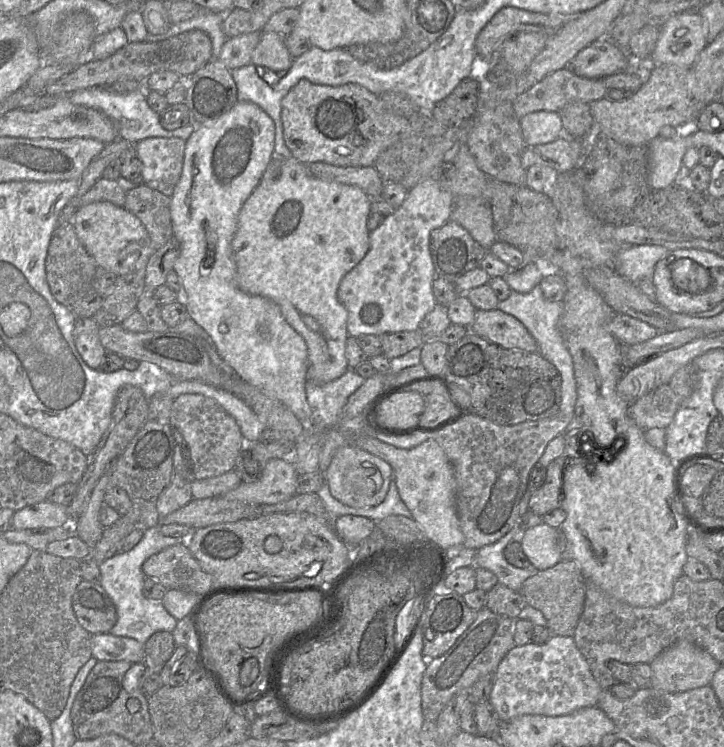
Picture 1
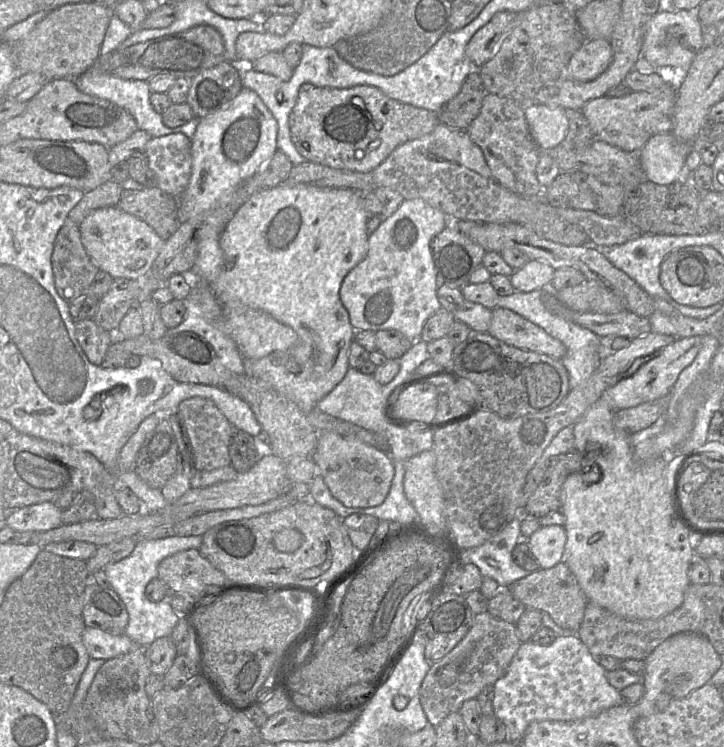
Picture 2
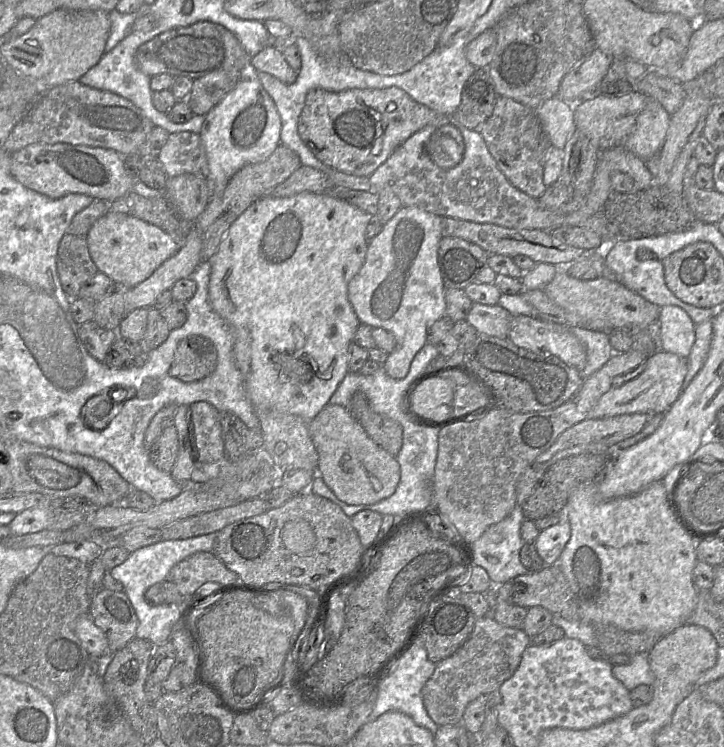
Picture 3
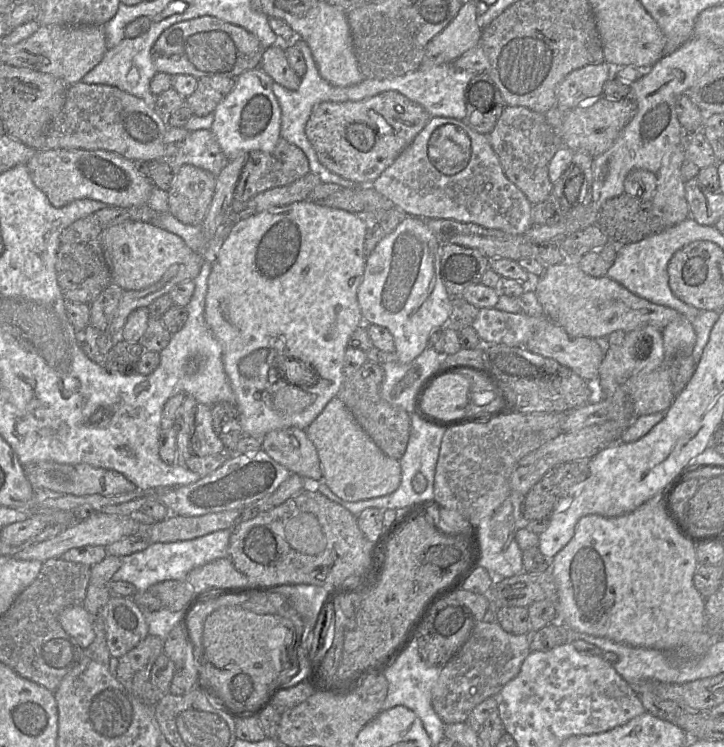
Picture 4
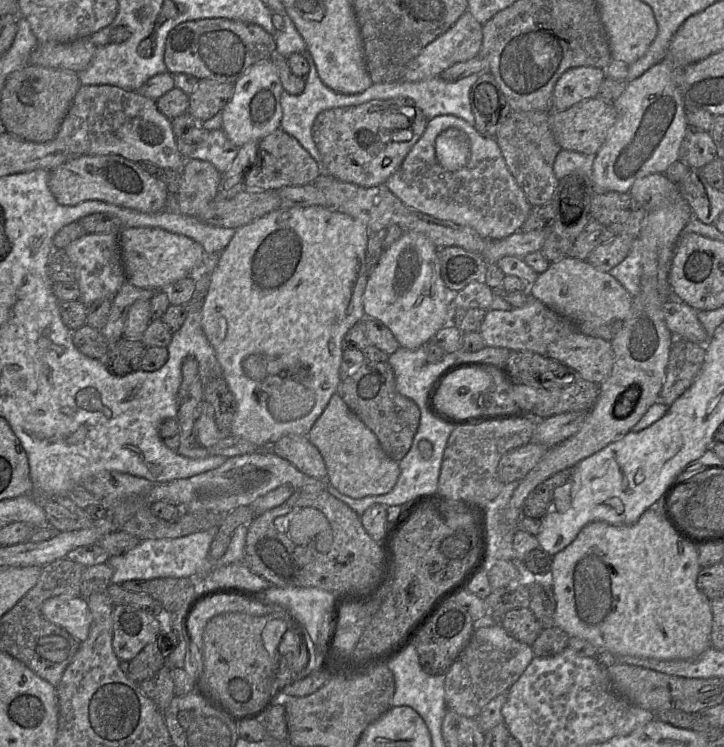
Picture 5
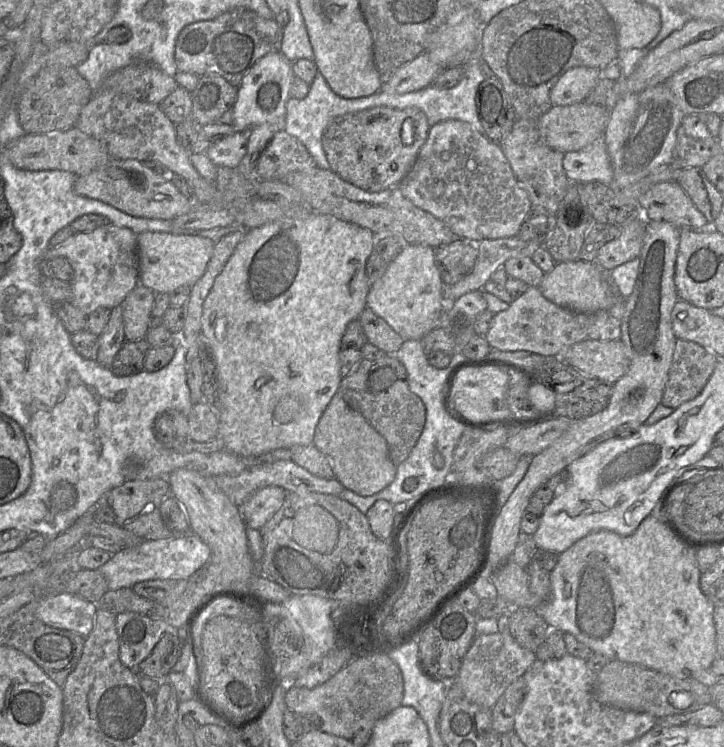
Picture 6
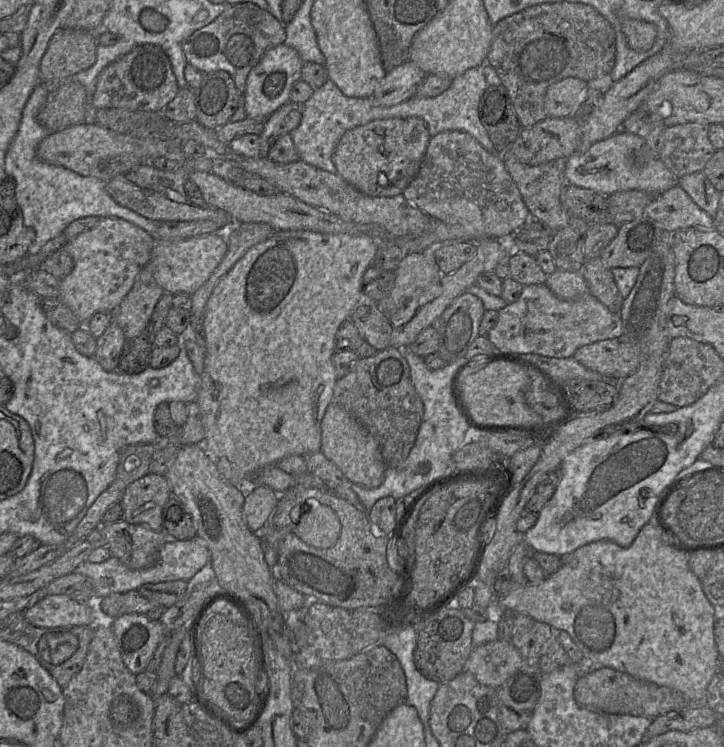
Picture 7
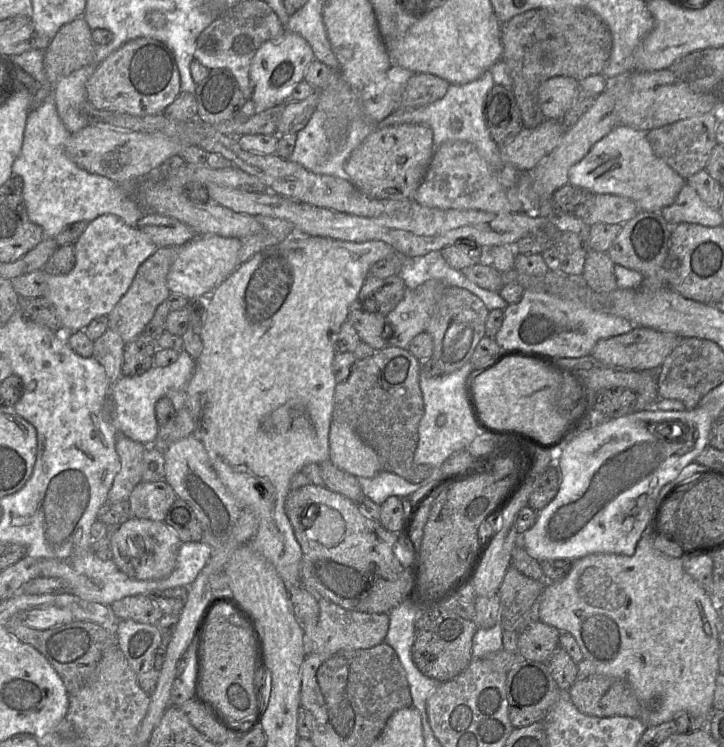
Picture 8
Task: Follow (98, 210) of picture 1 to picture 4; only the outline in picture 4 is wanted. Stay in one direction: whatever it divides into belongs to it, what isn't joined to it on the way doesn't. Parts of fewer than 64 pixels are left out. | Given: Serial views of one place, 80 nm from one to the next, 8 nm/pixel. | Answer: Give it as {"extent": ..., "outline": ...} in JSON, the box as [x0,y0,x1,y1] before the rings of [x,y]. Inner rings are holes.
{"extent":[99,221,193,290],"outline":[[[127,221],[104,228],[99,242],[110,260],[112,283],[123,290],[141,290],[151,286],[172,265],[183,262],[193,253],[176,234],[142,221]]]}

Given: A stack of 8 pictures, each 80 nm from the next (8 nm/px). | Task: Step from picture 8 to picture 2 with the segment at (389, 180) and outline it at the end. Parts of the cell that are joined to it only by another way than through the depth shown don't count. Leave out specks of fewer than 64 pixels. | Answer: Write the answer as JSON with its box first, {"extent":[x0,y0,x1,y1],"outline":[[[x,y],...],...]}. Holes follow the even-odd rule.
{"extent":[288,83,439,173],"outline":[[[303,83],[288,124],[292,143],[307,161],[372,173],[398,146],[431,133],[439,120],[437,113],[399,102],[373,86],[328,88]]]}

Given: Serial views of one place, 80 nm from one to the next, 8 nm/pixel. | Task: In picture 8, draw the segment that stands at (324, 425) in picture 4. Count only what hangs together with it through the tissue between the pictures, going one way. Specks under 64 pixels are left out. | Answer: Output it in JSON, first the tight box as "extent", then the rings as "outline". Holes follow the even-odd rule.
{"extent":[329,421,381,478],"outline":[[[332,421],[329,432],[330,460],[356,477],[372,478],[381,471],[379,458],[347,424]]]}

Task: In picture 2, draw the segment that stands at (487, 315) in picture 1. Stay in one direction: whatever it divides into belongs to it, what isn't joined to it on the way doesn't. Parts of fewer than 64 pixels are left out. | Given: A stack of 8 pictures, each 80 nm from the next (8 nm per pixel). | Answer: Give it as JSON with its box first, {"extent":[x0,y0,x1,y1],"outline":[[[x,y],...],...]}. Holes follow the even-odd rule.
{"extent":[487,307,565,360],"outline":[[[496,307],[487,331],[494,338],[519,349],[529,350],[561,360],[565,345],[517,313]]]}

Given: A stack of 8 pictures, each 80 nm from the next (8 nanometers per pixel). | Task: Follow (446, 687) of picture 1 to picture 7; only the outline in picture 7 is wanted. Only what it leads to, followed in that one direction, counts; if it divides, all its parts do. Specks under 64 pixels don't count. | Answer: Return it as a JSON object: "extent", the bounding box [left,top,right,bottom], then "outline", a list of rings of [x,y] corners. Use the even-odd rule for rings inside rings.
{"extent":[465,639,524,689],"outline":[[[497,639],[473,647],[465,671],[471,672],[481,684],[498,689],[524,663],[512,642]]]}

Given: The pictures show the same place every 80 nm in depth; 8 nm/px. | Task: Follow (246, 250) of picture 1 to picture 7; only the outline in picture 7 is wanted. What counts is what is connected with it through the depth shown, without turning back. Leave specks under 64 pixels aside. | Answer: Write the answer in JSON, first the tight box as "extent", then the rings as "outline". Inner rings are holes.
{"extent":[197,230,378,487],"outline":[[[276,230],[267,240],[252,246],[218,282],[211,293],[202,319],[202,334],[206,346],[204,371],[197,397],[201,420],[206,430],[203,449],[216,464],[218,471],[235,487],[259,469],[275,465],[291,455],[306,456],[321,451],[321,423],[331,402],[338,377],[333,363],[336,352],[335,337],[340,326],[350,318],[352,311],[365,301],[362,278],[373,264],[378,241],[367,234],[328,234],[308,230]]]}

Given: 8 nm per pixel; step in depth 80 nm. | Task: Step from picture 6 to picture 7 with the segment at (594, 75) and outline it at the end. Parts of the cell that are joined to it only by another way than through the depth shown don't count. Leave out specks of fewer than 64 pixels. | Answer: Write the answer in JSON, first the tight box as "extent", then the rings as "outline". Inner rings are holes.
{"extent":[544,77,587,118],"outline":[[[574,77],[563,78],[550,85],[544,97],[546,116],[554,118],[572,116],[587,88],[586,81]]]}

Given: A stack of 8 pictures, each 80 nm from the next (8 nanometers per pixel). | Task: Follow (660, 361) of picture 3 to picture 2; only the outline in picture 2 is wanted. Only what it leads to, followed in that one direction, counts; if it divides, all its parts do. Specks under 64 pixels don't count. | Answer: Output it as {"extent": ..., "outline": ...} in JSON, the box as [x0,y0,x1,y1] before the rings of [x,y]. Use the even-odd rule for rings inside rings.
{"extent":[602,336,701,410],"outline":[[[701,336],[676,339],[672,344],[652,354],[632,376],[621,379],[608,388],[602,394],[603,398],[613,409],[622,410],[665,397],[671,391],[680,373],[694,361],[701,345]]]}

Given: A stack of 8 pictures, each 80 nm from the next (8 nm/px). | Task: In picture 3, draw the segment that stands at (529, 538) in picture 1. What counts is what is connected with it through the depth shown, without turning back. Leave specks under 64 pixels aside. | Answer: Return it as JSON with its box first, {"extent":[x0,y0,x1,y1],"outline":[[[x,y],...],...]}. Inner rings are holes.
{"extent":[534,507,571,565],"outline":[[[566,507],[564,511],[553,515],[558,515],[559,523],[540,531],[534,542],[538,554],[546,565],[557,564],[558,558],[571,536]]]}

